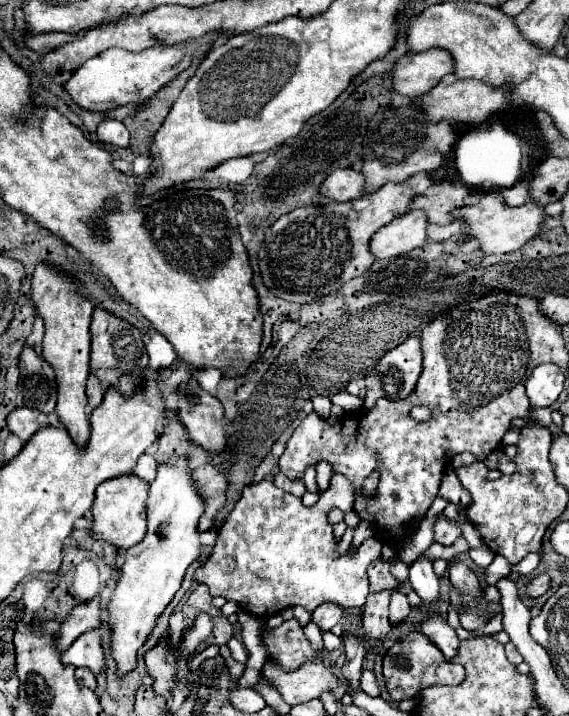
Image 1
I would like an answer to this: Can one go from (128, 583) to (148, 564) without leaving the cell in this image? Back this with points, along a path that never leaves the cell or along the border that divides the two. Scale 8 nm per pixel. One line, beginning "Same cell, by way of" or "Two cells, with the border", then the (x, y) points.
Same cell, by way of (143, 580)

